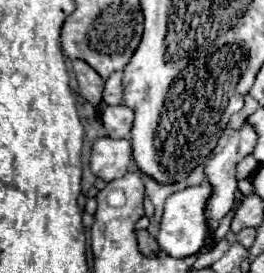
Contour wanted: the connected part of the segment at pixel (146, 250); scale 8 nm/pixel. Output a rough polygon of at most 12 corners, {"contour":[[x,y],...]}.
{"contour":[[137,230],[143,256],[157,256],[159,244],[147,230]]}

